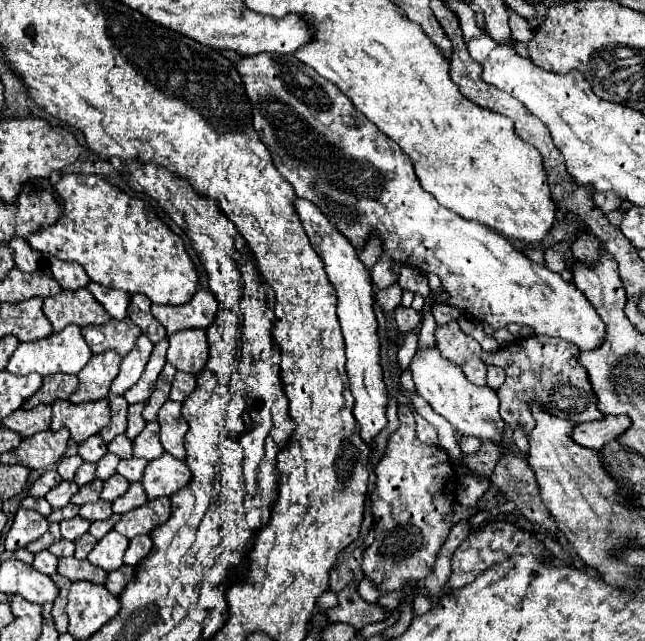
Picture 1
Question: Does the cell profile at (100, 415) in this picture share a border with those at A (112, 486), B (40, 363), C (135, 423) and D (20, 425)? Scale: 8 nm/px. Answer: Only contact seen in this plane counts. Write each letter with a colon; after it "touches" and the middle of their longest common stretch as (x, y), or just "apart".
A: apart
B: apart
C: apart
D: touches (51, 416)

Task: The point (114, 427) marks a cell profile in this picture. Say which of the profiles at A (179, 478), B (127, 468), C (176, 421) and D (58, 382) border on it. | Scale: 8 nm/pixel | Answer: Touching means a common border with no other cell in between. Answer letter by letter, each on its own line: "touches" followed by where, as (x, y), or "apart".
A: apart
B: apart
C: apart
D: apart

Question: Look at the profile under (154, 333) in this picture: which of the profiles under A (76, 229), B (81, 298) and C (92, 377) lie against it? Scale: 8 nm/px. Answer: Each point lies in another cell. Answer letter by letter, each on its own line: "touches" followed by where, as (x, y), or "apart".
A: touches (144, 295)
B: apart
C: apart

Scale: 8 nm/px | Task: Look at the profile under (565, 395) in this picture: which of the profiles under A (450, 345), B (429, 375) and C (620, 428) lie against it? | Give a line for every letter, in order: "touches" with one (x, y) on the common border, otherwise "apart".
A: touches (482, 359)
B: touches (499, 407)
C: touches (590, 421)

